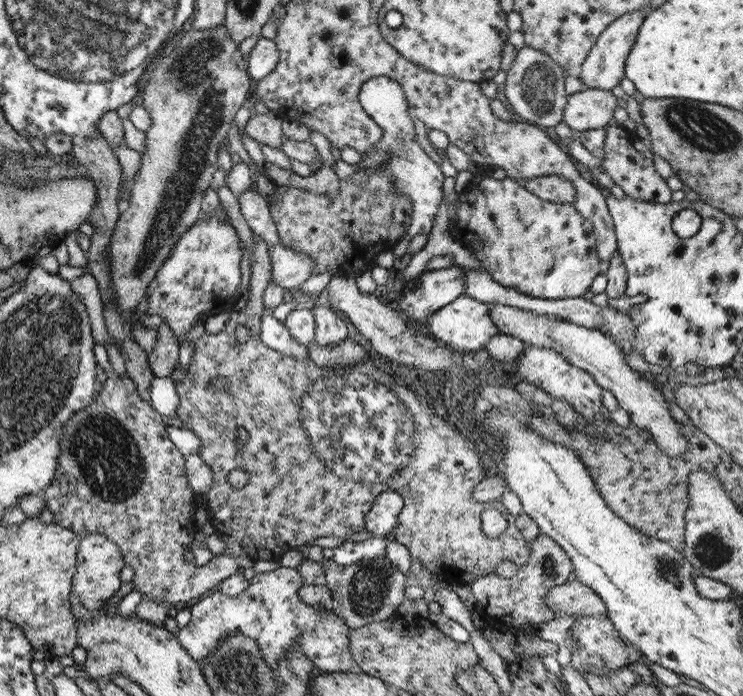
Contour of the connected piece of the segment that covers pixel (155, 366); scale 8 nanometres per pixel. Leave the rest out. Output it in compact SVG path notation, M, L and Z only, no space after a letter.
M161 323L156 329L157 336L152 350L146 353L150 371L154 376L165 378L170 376L178 366L177 338L169 332L168 327Z

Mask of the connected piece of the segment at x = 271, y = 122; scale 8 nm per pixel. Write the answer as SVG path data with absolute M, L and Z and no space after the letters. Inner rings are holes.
M271 111L260 114L252 112L243 126L243 132L258 144L279 149L282 145L281 120Z

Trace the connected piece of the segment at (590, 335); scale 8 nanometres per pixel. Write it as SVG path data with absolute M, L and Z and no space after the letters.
M503 304L486 306L489 307L490 319L500 334L517 338L526 345L555 349L568 363L591 374L601 388L611 392L618 407L629 415L630 422L646 430L665 456L678 458L680 454L684 454L688 442L680 430L679 423L671 418L661 390L655 387L647 374L641 374L629 367L625 361L626 354L611 337L595 329L573 325L549 315L531 314L513 306L503 306Z

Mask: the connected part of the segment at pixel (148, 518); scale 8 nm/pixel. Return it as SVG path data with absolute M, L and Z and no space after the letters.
M109 375L103 387L93 393L91 403L64 422L60 440L54 478L43 490L46 508L51 511L54 523L71 530L77 539L99 534L113 542L124 564L133 570L133 590L140 592L142 598L162 600L172 608L179 602L202 597L235 573L236 568L225 566L209 568L207 576L205 568L185 566L183 552L192 542L197 527L189 518L194 507L191 505L194 490L185 478L184 456L170 441L160 414L139 397L127 375Z

